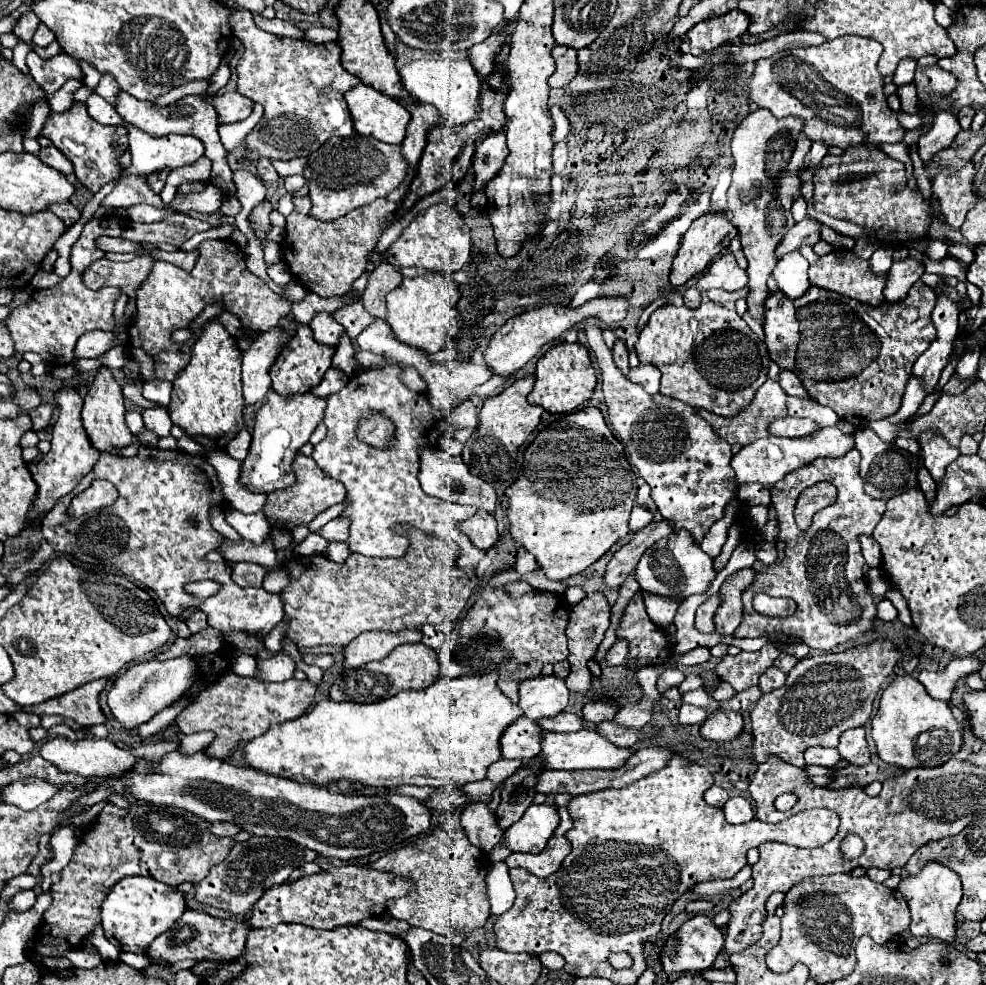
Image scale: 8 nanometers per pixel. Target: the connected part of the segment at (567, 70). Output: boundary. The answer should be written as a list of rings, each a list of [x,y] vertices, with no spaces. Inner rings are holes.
[[[554,46],[552,58],[556,62],[556,72],[548,78],[548,86],[550,88],[564,88],[576,76],[576,70],[578,70],[576,50],[568,48],[568,46]]]

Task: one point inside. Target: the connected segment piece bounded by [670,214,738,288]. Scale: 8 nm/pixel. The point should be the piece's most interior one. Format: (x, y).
(710, 234)

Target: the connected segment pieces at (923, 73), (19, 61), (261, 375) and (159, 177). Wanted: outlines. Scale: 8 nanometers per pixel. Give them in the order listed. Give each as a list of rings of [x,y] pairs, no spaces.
[[[936,64],[934,66],[918,66],[914,84],[918,88],[918,100],[926,108],[932,108],[932,102],[930,102],[932,92],[934,94],[952,94],[952,90],[956,88],[956,78]]]
[[[18,42],[14,48],[12,48],[12,52],[14,52],[14,66],[20,70],[20,72],[26,72],[28,74],[28,66],[26,66],[26,54],[30,52],[30,46],[26,44],[26,42]]]
[[[286,316],[272,330],[260,334],[248,350],[242,352],[242,382],[244,382],[244,400],[248,404],[262,402],[268,390],[272,388],[270,366],[280,354],[280,346],[284,346],[284,338],[292,338],[292,330],[296,330],[298,322],[294,316]]]
[[[166,168],[166,170],[162,170],[162,172],[154,172],[154,174],[150,174],[150,178],[148,178],[150,188],[152,188],[152,190],[156,190],[156,192],[160,192],[160,190],[164,188],[164,182],[166,182],[168,172],[170,172],[170,170]]]

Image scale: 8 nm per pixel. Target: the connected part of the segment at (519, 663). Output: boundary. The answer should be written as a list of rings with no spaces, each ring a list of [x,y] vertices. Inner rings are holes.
[[[502,572],[484,586],[480,598],[462,616],[458,628],[448,636],[448,640],[438,650],[440,676],[476,676],[478,670],[498,670],[500,690],[512,702],[518,702],[516,686],[518,682],[522,682],[522,678],[534,678],[536,674],[542,674],[542,666],[546,662],[554,664],[568,658],[566,626],[570,616],[570,604],[562,594],[550,592],[508,598],[508,592],[504,592],[506,582],[520,580],[522,578],[518,572]],[[496,660],[502,660],[502,668],[496,666]]]

